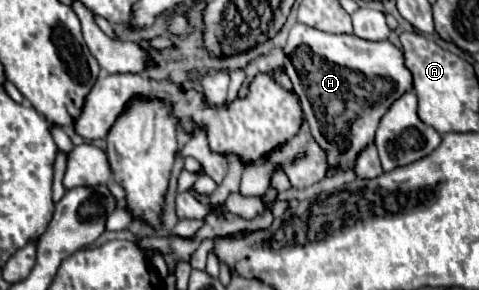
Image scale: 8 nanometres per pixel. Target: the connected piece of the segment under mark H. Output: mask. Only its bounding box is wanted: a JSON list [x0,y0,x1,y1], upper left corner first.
[284,24,412,170]

